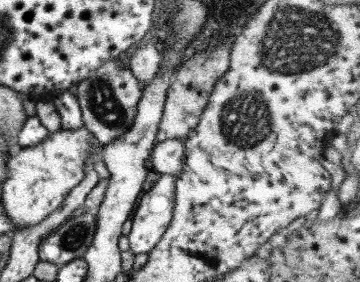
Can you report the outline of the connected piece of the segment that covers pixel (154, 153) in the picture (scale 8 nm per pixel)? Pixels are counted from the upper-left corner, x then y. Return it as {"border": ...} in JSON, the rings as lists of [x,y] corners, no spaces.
{"border":[[[170,138],[155,143],[150,152],[152,170],[161,174],[177,176],[182,169],[182,152],[184,138]]]}

